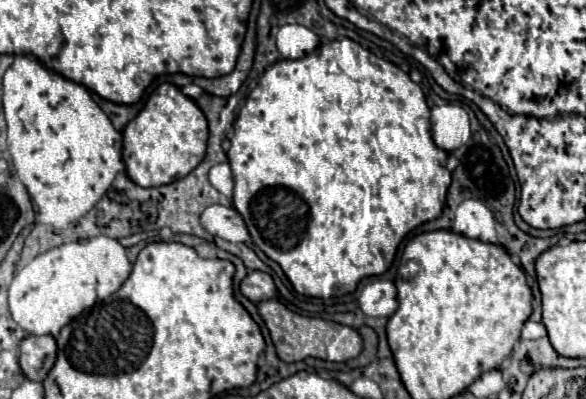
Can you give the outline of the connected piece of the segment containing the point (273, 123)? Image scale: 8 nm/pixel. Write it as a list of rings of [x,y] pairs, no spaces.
[[[350,39],[330,41],[326,45],[320,45],[314,53],[302,59],[296,61],[280,59],[276,61],[276,65],[270,65],[260,77],[256,89],[248,95],[244,107],[240,109],[240,115],[234,121],[234,135],[230,143],[232,147],[228,151],[228,163],[234,173],[232,203],[236,211],[242,215],[254,245],[260,247],[272,261],[276,261],[282,267],[288,281],[300,295],[318,299],[330,299],[354,293],[354,289],[364,277],[386,273],[386,269],[394,261],[396,249],[402,243],[402,239],[422,223],[440,217],[446,201],[446,191],[450,185],[450,171],[446,169],[448,153],[436,147],[436,143],[432,141],[430,108],[426,105],[422,89],[400,67],[396,67],[386,59],[376,57],[374,53],[366,51],[364,47],[360,47]]]

